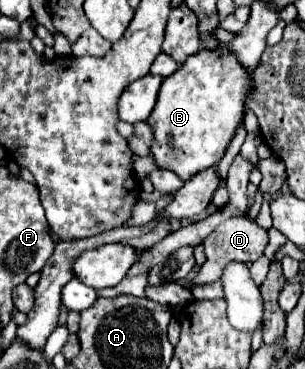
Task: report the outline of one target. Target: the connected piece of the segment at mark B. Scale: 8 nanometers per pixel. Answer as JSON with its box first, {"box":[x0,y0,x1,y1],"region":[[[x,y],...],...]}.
{"box":[147,44,251,180],"region":[[[227,44],[189,56],[179,70],[163,80],[157,108],[147,120],[155,134],[151,154],[157,166],[175,172],[181,180],[215,166],[243,124],[245,98],[249,98],[251,90],[249,70],[233,58]]]}

